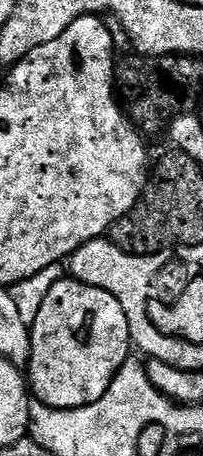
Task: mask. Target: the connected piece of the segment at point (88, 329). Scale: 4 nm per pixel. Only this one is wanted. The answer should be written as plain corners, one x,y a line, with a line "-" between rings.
70,276
52,285
29,329
29,390
54,410
76,410
101,400
133,350
129,320
117,296

